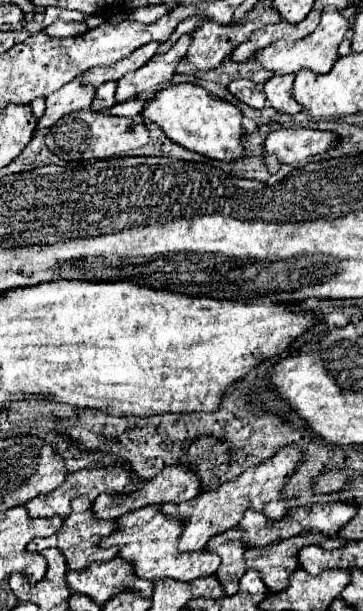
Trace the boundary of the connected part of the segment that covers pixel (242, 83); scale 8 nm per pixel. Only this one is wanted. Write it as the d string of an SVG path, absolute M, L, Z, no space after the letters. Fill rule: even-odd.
M234 80L228 84L228 90L242 100L244 104L252 108L264 108L266 106L266 96L260 84L254 84L252 80Z

